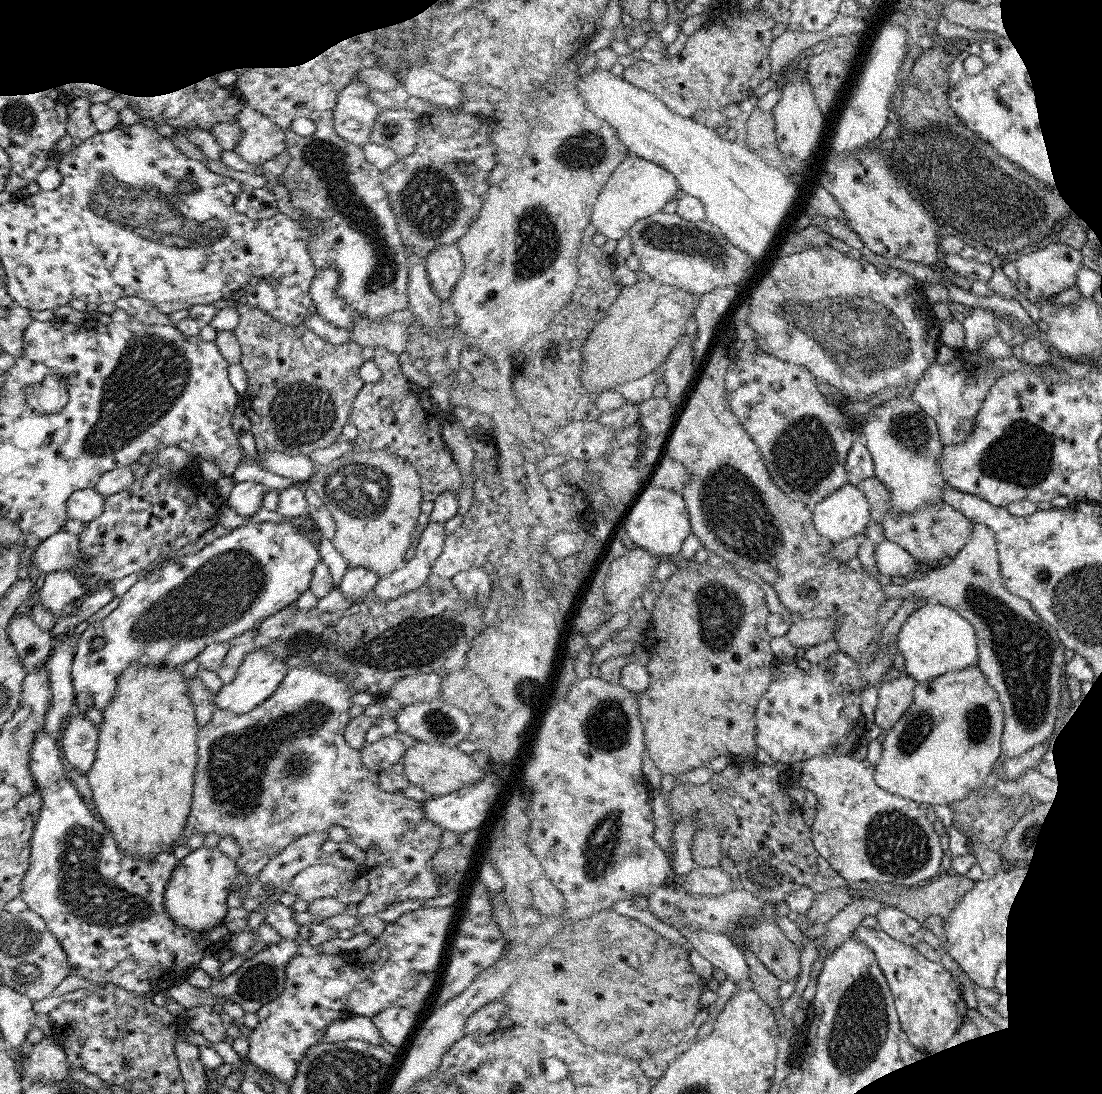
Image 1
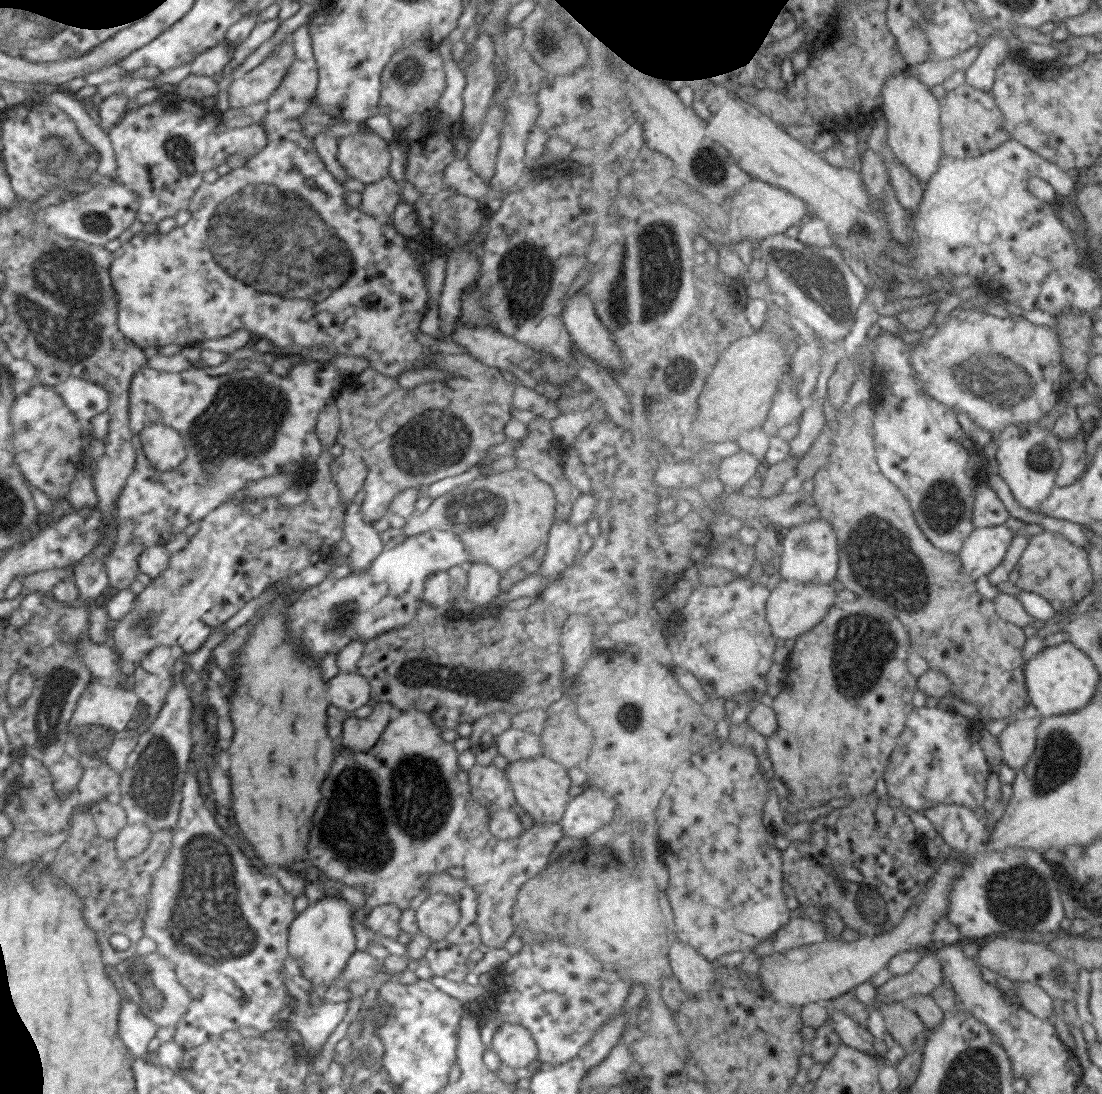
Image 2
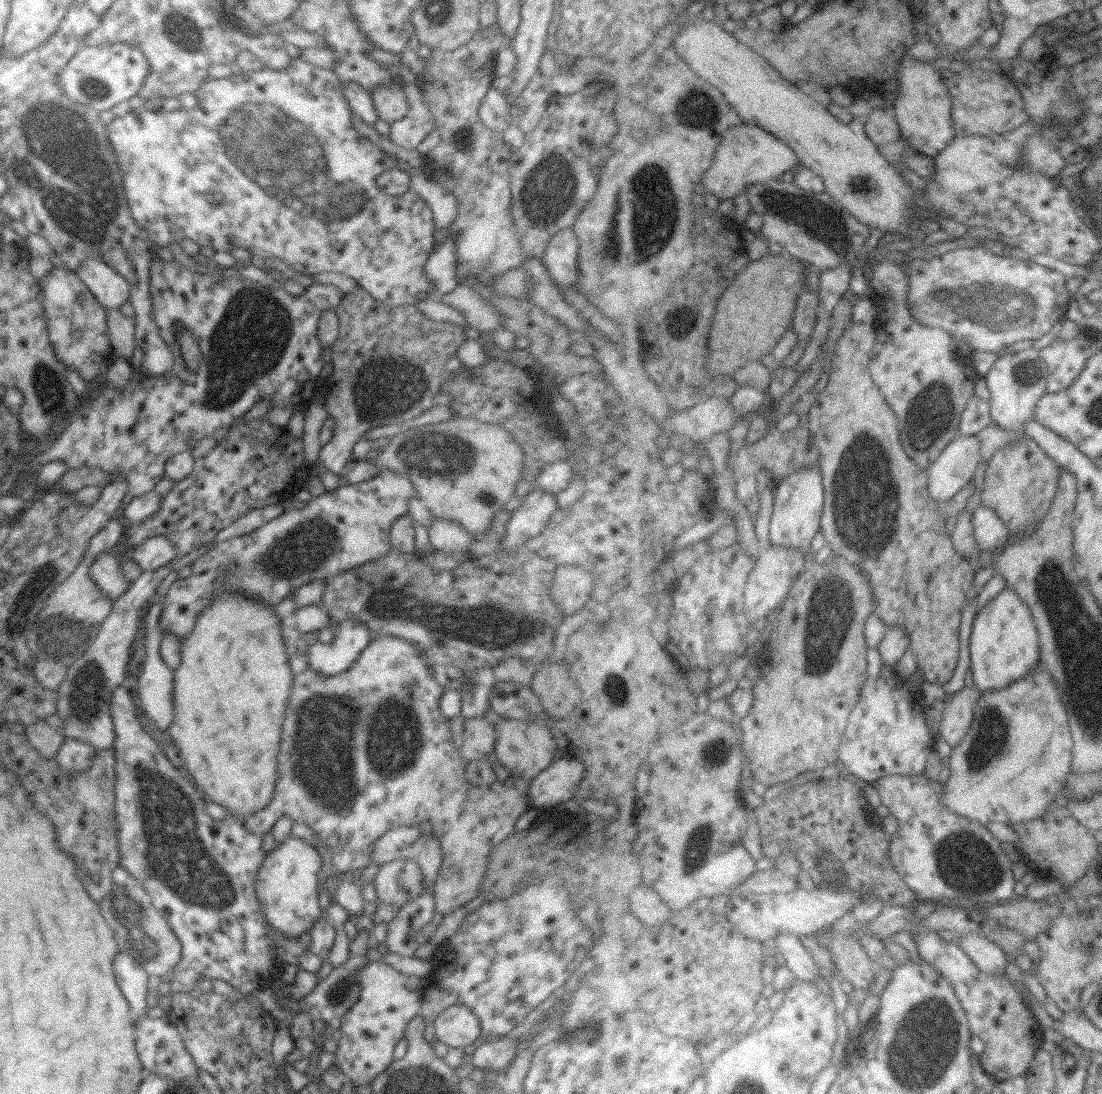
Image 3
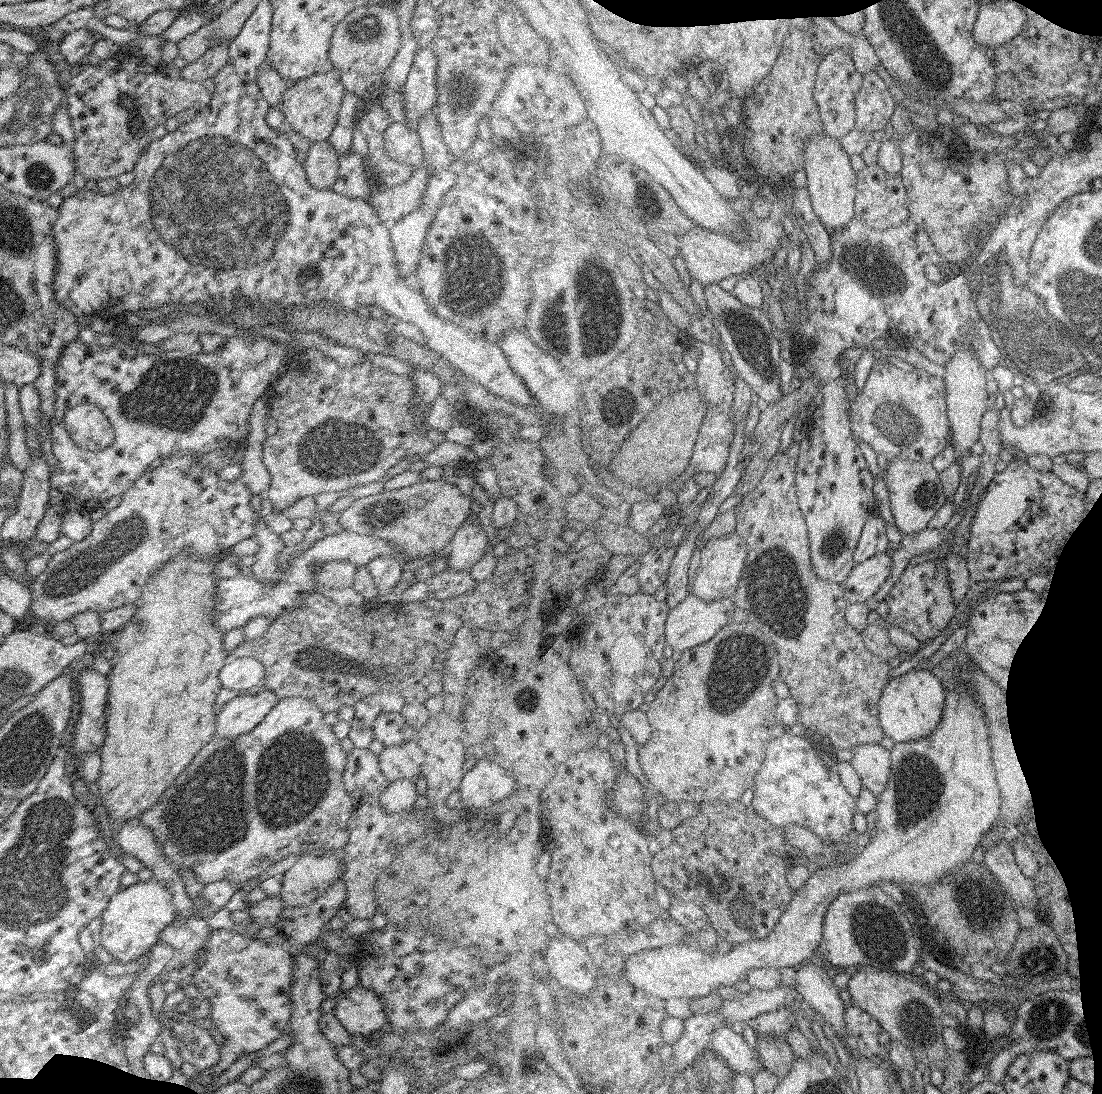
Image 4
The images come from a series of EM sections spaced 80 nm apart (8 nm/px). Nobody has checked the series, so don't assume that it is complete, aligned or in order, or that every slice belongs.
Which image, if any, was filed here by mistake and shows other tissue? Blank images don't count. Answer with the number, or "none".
none

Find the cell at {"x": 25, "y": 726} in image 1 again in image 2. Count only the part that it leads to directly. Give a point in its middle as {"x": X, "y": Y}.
{"x": 150, "y": 788}

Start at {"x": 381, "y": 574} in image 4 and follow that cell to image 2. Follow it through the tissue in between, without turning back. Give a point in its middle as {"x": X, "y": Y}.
{"x": 483, "y": 581}

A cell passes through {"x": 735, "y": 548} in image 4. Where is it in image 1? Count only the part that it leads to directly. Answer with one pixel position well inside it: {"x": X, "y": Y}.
{"x": 659, "y": 520}

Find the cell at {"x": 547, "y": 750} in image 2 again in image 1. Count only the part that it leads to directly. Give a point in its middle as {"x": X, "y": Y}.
{"x": 462, "y": 688}

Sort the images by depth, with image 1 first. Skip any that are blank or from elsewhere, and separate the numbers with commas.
1, 3, 2, 4

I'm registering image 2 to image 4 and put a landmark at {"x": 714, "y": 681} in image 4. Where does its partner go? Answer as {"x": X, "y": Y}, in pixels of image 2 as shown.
{"x": 841, "y": 662}

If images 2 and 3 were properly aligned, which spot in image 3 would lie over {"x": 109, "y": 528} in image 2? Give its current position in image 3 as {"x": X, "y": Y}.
{"x": 143, "y": 430}

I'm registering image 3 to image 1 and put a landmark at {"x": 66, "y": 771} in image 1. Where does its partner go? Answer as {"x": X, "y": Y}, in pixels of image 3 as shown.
{"x": 142, "y": 721}

